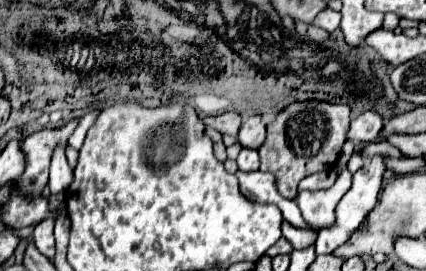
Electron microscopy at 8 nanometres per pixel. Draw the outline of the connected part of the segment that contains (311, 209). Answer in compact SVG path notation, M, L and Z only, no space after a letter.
M347 166L343 167L338 180L334 182L332 188L328 190L302 190L296 198L298 208L302 212L302 218L316 228L322 226L330 226L330 222L334 222L334 208L336 204L342 200L342 196L350 190L352 184L352 174L348 172Z

